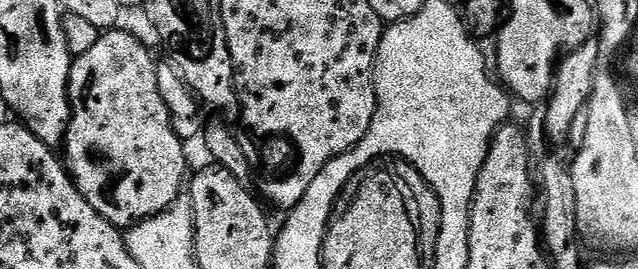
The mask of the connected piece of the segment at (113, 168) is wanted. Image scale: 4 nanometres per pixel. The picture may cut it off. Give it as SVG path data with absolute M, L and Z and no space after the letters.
M105 31L94 42L94 46L90 46L90 50L86 50L86 54L73 59L72 69L68 75L68 106L70 115L68 117L68 129L64 133L62 163L68 169L68 174L76 183L76 189L82 194L82 198L86 198L86 202L90 202L90 206L94 206L94 210L98 210L98 214L102 214L102 218L106 218L121 230L127 230L132 225L137 224L138 221L144 220L148 216L153 216L155 212L162 212L176 203L181 195L180 183L184 180L184 167L187 166L188 160L184 157L185 141L180 140L178 134L174 134L172 123L170 122L170 114L166 110L166 102L162 102L162 94L158 94L157 61L152 61L152 56L148 53L147 46L138 37L131 36L128 32L120 31Z

